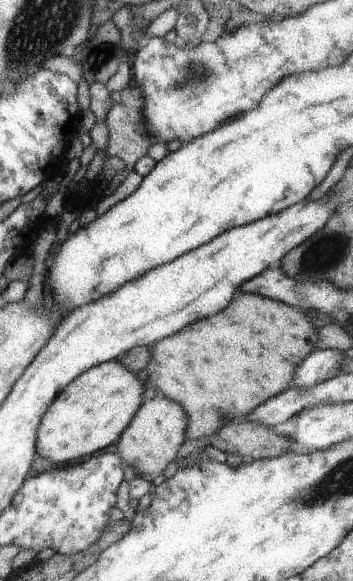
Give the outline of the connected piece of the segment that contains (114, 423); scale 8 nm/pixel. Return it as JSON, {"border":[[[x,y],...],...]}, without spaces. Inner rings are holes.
{"border":[[[117,359],[100,363],[79,377],[76,377],[63,391],[56,395],[54,402],[42,415],[38,430],[35,453],[42,459],[48,459],[52,465],[66,465],[79,457],[90,456],[100,449],[114,444],[119,439],[122,431],[131,423],[142,404],[142,394],[145,391],[144,384],[136,378],[136,374],[128,371]]]}

